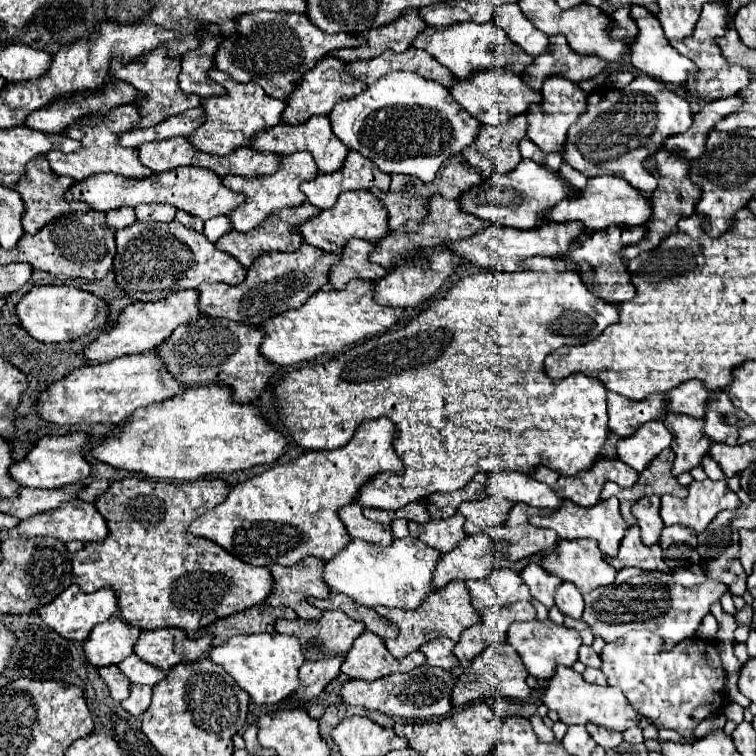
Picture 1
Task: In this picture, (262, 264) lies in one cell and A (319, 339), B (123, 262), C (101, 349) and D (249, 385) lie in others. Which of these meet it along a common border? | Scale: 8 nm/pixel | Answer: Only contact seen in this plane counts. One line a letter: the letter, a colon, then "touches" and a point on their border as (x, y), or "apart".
A: touches (294, 308)
B: touches (224, 282)
C: touches (197, 303)
D: touches (230, 320)

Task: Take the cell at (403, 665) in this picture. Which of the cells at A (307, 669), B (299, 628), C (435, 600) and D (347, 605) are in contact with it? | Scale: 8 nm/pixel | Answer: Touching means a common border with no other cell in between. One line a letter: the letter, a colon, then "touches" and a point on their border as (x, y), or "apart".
A: touches (341, 665)
B: touches (353, 642)
C: touches (394, 656)
D: touches (374, 634)

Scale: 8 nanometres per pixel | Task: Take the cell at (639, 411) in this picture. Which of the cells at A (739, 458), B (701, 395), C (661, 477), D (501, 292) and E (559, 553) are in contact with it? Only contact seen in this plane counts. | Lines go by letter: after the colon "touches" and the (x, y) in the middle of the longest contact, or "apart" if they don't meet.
A: apart
B: touches (665, 404)
C: apart
D: touches (606, 411)
E: apart

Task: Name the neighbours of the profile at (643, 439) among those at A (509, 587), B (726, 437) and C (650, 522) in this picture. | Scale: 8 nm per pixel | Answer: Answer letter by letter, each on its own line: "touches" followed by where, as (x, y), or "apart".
A: apart
B: apart
C: apart

